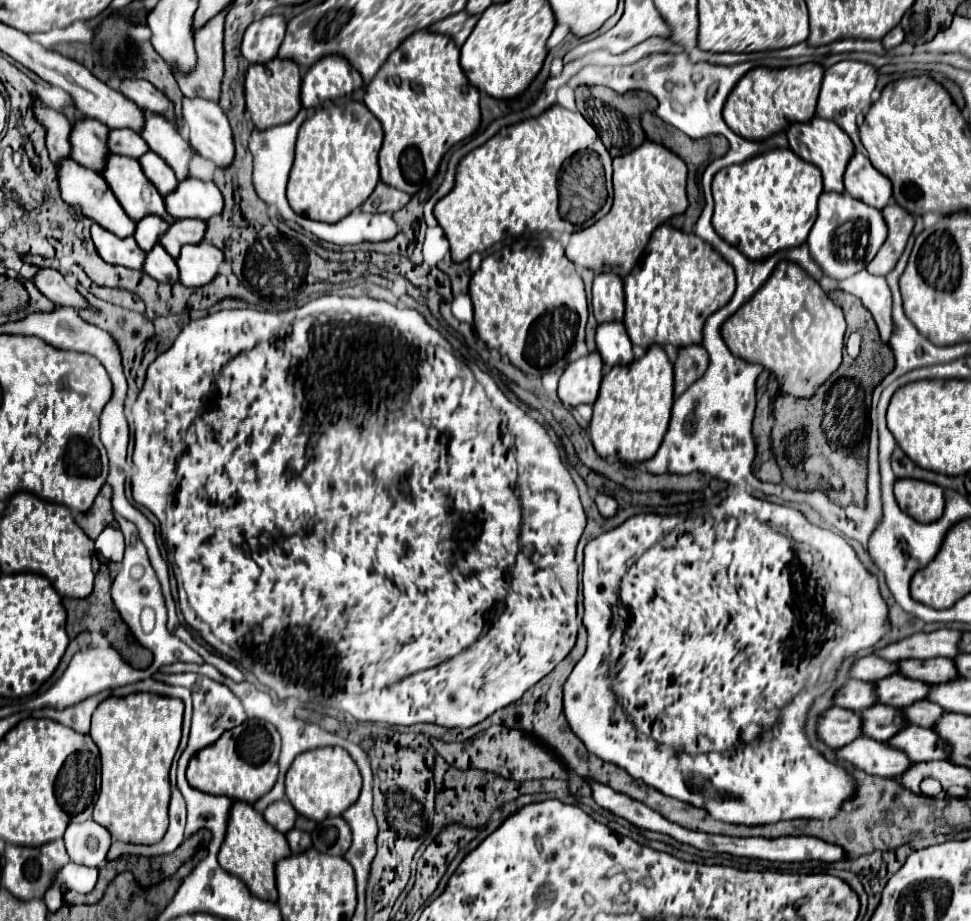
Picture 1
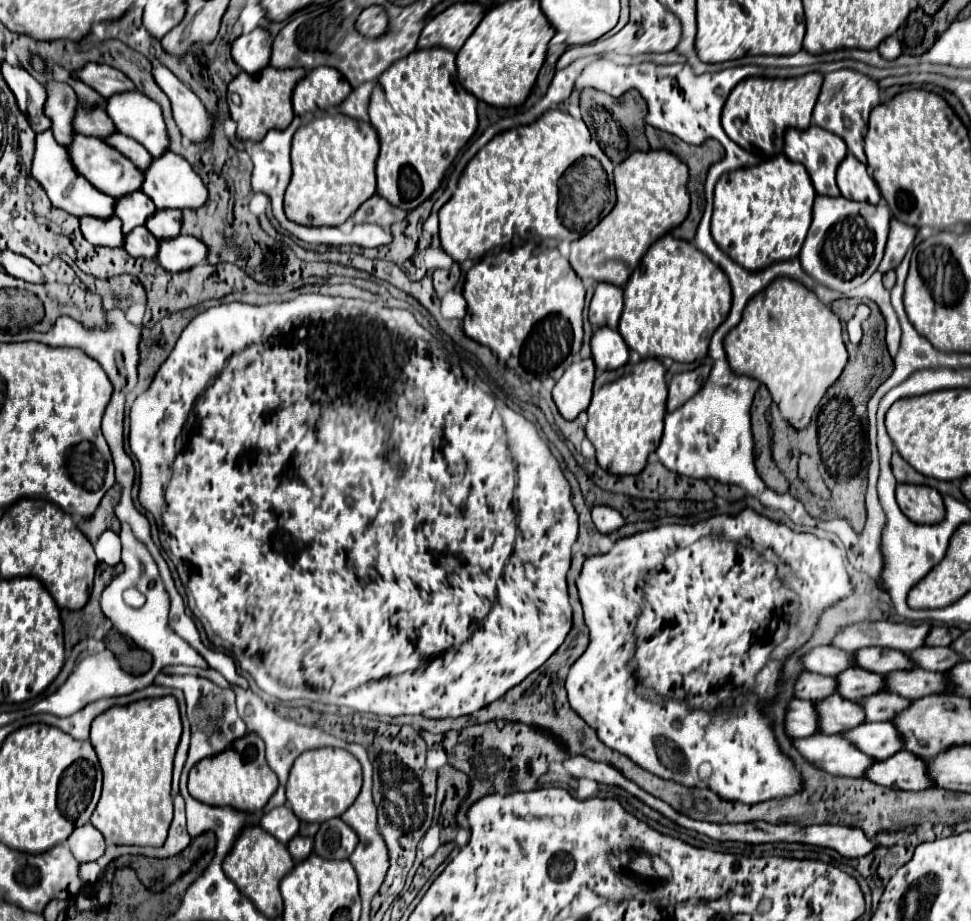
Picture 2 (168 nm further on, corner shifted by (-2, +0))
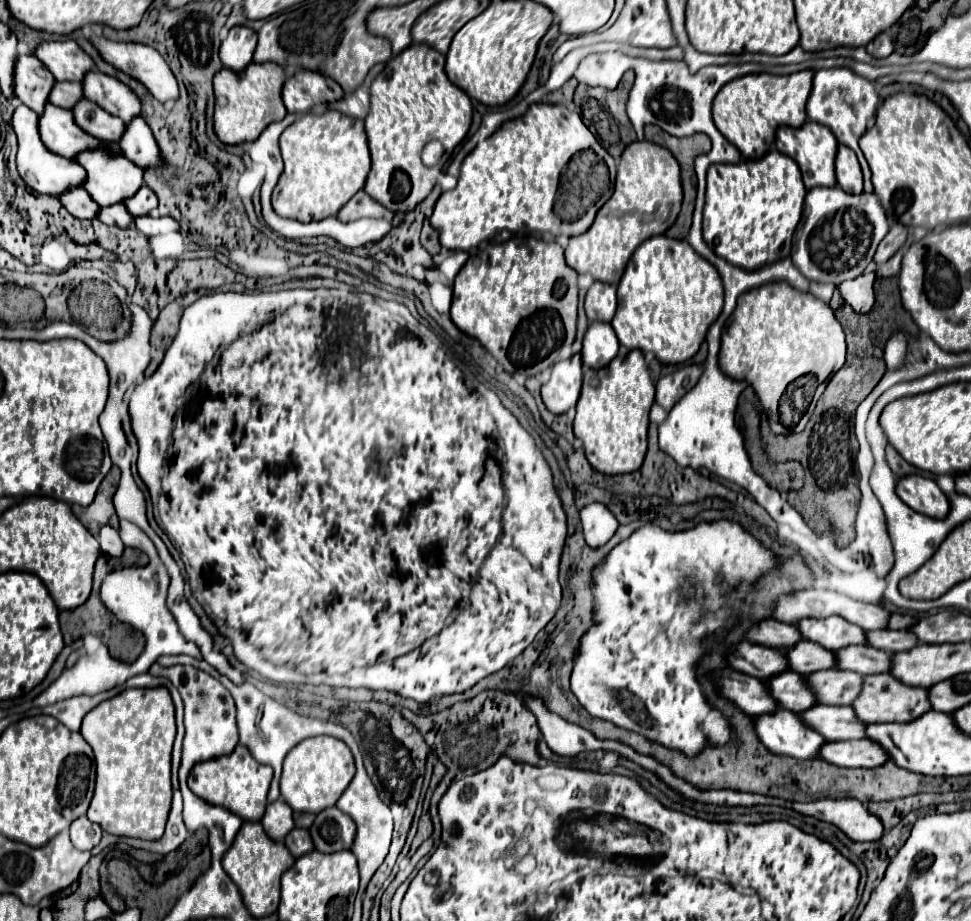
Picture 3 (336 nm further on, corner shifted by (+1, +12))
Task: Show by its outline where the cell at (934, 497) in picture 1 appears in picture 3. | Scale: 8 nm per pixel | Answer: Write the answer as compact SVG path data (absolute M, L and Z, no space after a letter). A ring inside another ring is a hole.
M917 474L903 476L897 482L897 496L915 512L931 518L945 518L949 512L947 496L931 478L923 478Z

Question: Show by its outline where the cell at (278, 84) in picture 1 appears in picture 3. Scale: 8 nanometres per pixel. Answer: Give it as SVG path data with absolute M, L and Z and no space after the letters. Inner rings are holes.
M251 62L243 72L223 68L215 74L215 132L225 144L241 144L255 140L259 132L271 122L281 120L287 110L281 100L281 88L285 82L285 68L279 64Z

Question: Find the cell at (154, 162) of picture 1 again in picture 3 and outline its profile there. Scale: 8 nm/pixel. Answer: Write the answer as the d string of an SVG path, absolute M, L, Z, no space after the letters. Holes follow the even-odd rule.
M81 100L75 108L75 122L91 136L103 140L103 142L117 142L125 134L125 124L117 120L117 116L111 116L109 112L101 110L91 100Z

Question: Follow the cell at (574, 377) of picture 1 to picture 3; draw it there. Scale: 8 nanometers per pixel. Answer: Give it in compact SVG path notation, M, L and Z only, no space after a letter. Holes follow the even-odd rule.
M575 354L569 360L561 360L553 366L551 378L541 388L545 406L553 414L565 414L579 400L583 380L583 360L581 354Z

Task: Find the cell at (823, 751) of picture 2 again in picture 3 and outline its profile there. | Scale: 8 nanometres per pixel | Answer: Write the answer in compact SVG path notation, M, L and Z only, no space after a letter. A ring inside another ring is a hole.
M777 710L775 714L765 714L755 720L755 732L759 740L777 754L793 756L797 760L817 760L817 752L821 752L821 744L825 744L825 736L803 724L803 720L789 712Z

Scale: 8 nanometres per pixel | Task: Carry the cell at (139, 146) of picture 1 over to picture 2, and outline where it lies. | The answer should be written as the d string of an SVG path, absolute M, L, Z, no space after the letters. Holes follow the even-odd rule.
M80 102L76 104L76 114L74 114L72 126L80 134L96 136L96 138L104 138L116 130L116 128L112 128L112 120L108 120L108 114L104 112L102 106L86 108Z

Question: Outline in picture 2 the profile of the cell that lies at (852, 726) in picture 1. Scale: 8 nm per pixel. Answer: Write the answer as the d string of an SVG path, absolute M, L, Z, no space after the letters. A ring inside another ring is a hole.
M790 700L784 718L784 730L790 738L804 738L818 732L818 716L808 700Z

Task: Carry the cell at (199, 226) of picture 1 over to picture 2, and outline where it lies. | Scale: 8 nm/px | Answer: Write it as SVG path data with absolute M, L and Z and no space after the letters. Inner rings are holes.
M170 208L156 210L146 220L146 228L156 238L162 238L162 236L178 236L180 234L180 218L182 218L180 210L170 210Z

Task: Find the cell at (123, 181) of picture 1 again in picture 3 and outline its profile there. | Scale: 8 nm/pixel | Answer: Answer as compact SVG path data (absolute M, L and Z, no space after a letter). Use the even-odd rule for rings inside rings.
M47 104L45 114L39 118L39 132L43 144L59 154L67 156L69 160L75 160L79 152L87 150L107 150L109 154L121 156L121 146L117 142L101 142L95 136L89 136L87 132L81 132L77 128L77 122L73 120L73 112L65 108L57 108L53 104Z

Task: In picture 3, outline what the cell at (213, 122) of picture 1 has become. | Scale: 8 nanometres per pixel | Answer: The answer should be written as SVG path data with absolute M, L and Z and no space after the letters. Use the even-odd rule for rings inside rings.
M91 38L91 42L99 48L101 56L111 62L113 66L121 68L123 72L135 76L137 80L141 80L147 90L161 102L161 104L171 104L171 102L177 102L179 100L179 86L177 86L177 78L173 74L173 70L169 68L169 64L165 62L165 58L151 46L145 46L145 44L137 44L137 42L113 42L113 40L107 40L107 38Z

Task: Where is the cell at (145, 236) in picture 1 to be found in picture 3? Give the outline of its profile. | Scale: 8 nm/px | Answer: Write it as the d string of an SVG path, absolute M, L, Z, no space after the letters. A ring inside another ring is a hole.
M105 150L81 152L77 162L87 170L83 188L99 204L123 204L141 188L143 170L125 156L111 156Z

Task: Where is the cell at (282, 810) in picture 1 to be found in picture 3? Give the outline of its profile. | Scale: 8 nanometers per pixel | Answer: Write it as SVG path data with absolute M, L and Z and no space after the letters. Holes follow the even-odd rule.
M279 798L279 800L271 802L271 804L267 804L267 810L265 810L263 818L261 818L261 824L263 824L265 832L273 840L281 840L295 826L293 824L293 810Z

